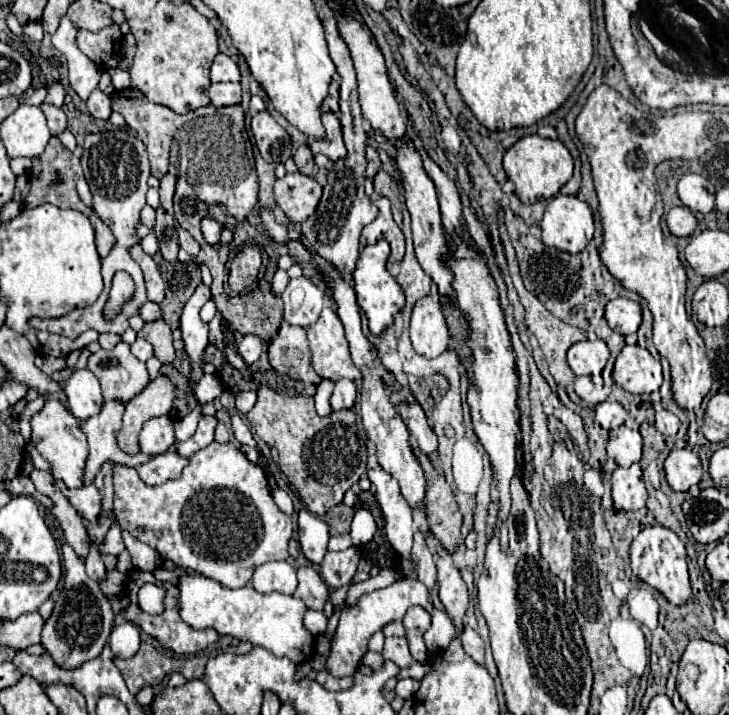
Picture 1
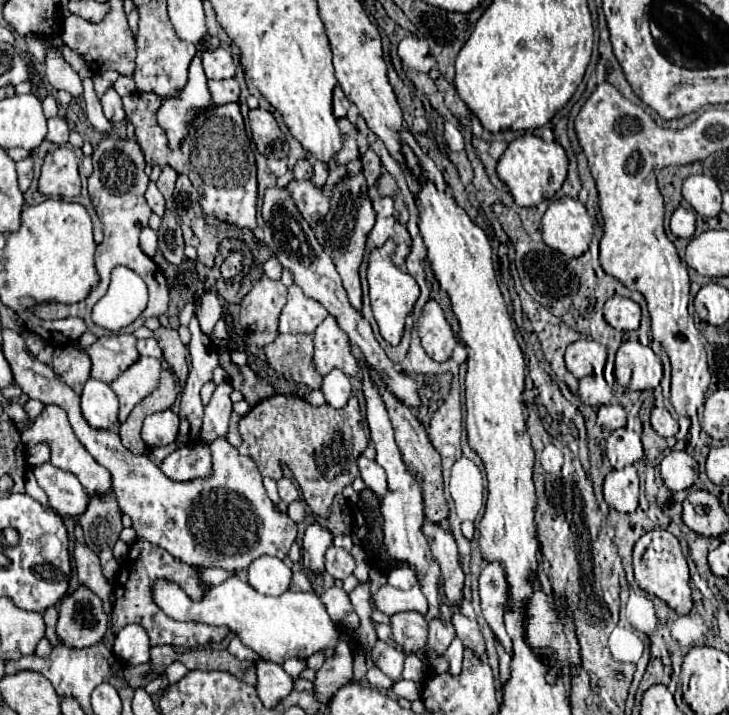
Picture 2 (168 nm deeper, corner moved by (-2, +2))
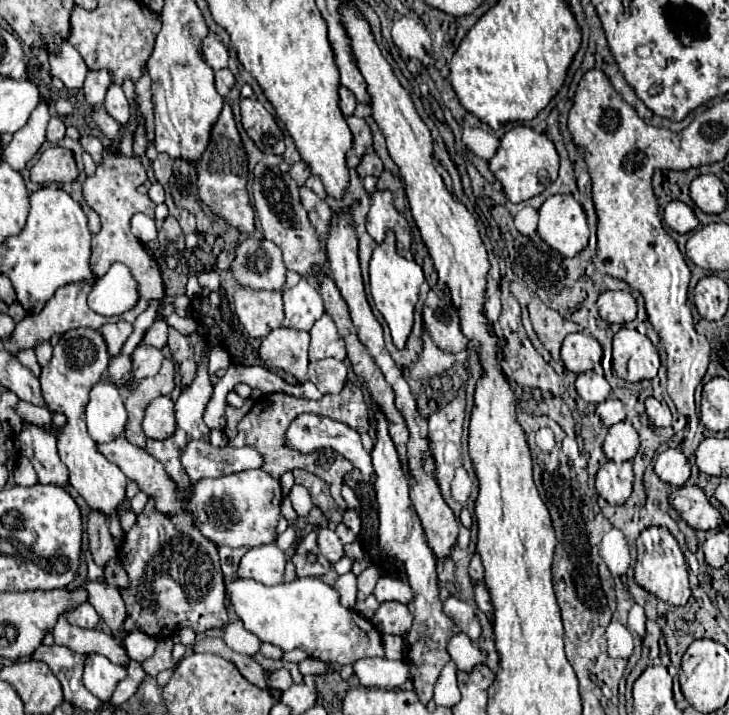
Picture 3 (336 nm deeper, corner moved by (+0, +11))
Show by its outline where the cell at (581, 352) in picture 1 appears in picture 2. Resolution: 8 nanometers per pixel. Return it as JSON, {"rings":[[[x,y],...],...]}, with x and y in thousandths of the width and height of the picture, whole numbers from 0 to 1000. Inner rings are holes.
{"rings":[[[794,474],[775,491],[775,510],[791,530],[816,524],[830,513],[830,505],[833,488],[813,474]]]}

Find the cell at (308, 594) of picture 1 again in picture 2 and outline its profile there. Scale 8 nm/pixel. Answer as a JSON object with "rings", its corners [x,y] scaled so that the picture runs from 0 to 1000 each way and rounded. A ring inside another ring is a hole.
{"rings":[[[405,799],[402,801],[402,810],[399,810],[399,827],[427,827],[427,813],[424,807],[416,801],[416,799]]]}

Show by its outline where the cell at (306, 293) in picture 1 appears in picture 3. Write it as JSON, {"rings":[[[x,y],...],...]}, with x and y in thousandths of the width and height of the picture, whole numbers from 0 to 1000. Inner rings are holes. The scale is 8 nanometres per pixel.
{"rings":[[[418,389],[410,392],[407,400],[388,408],[391,448],[388,456],[407,462],[427,462],[427,456],[443,439],[443,417],[438,406],[424,397]]]}

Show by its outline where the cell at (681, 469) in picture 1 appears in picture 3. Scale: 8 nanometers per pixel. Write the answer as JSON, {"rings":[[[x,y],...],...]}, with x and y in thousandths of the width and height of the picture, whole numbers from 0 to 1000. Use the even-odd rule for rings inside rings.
{"rings":[[[915,627],[912,632],[907,632],[901,638],[898,660],[909,674],[934,683],[945,669],[948,652],[945,652],[945,643],[940,641],[940,635],[931,627]]]}

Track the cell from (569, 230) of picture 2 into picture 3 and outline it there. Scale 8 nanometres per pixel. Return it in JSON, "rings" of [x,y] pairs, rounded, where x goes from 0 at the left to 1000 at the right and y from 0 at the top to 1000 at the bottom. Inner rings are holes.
{"rings":[[[759,271],[739,291],[739,330],[772,358],[797,352],[808,333],[800,288],[783,271]]]}

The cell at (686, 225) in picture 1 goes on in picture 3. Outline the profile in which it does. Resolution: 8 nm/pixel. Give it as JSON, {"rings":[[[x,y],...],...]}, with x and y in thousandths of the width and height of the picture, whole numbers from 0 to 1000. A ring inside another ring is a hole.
{"rings":[[[918,283],[912,297],[909,297],[909,308],[915,310],[918,319],[923,319],[926,324],[931,327],[942,327],[942,324],[951,324],[959,313],[953,297],[940,285],[940,283]]]}

